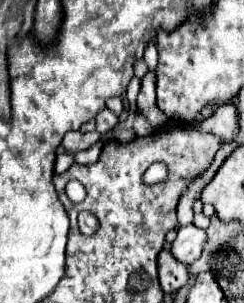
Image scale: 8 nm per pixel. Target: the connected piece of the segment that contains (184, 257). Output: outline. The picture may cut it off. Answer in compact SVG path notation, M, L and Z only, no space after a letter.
M195 225L179 227L177 237L171 243L171 255L177 261L189 265L201 257L203 243L205 243L205 231L203 229L197 229Z

